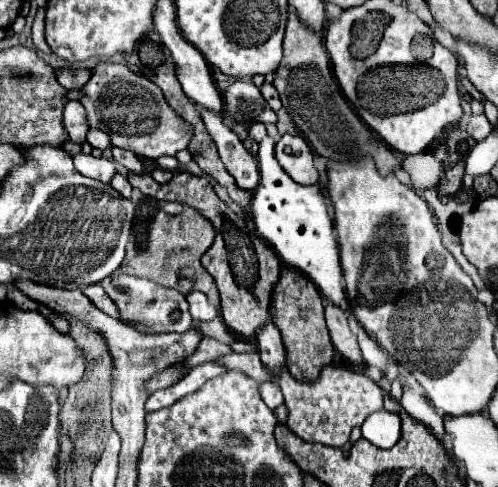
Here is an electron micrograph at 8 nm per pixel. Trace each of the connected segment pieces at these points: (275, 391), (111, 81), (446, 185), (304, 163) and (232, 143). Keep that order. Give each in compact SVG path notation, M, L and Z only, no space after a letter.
M265 382L265 384L261 384L259 390L261 390L261 398L263 398L263 402L265 402L271 410L275 410L277 406L283 404L283 394L281 394L279 386L275 386L273 382Z
M99 62L81 92L83 96L79 102L85 106L89 128L97 128L109 134L111 146L131 150L141 158L157 160L159 156L175 156L191 142L191 126L187 126L187 122L175 114L159 86L123 64Z
M457 162L449 170L445 170L445 174L439 182L439 188L437 188L439 196L441 198L453 198L463 186L463 174L465 174L465 164L463 162Z
M283 134L275 146L275 156L281 168L297 182L297 184L315 184L319 174L313 166L313 152L309 144L301 136Z
M197 106L197 108L205 124L205 130L215 142L227 172L235 178L235 184L241 190L253 192L259 186L259 168L257 168L255 156L245 150L239 136L223 122L219 114L211 114L211 110L203 110L203 106Z

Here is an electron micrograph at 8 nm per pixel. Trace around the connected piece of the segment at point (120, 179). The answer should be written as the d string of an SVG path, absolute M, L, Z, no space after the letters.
M119 172L113 176L111 186L113 186L113 188L119 192L119 194L123 194L125 198L129 198L129 196L131 196L131 184L129 184L129 180L127 180L125 176L121 176Z

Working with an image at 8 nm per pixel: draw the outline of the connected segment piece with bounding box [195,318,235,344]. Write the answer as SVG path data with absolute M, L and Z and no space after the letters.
M215 318L215 320L211 320L211 322L197 322L195 328L199 330L199 334L201 334L203 338L215 338L215 340L219 340L219 342L223 342L223 344L235 342L235 336L227 330L227 326L223 324L221 318Z

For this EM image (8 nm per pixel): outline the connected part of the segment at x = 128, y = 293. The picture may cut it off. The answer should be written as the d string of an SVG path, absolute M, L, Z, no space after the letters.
M117 274L101 282L107 296L115 302L121 322L133 326L143 334L161 334L161 332L187 332L193 328L193 318L187 308L187 300L181 292L165 288L145 278L131 274Z

